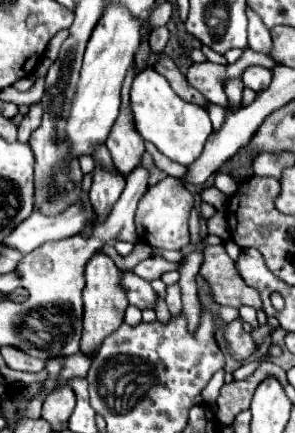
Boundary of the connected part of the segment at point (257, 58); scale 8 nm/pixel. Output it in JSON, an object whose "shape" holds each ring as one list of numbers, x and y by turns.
{"shape":[[246,49,244,55,234,64,224,66,208,63,208,61,206,61,206,63,194,63,194,65,188,69,186,79,188,79,188,85,194,87,196,91,200,91,210,103,216,103,216,105,226,107,226,105,228,105,228,99,226,99,224,83,222,83,222,81,240,77,244,70,250,65,260,65,270,70,275,67,274,61,272,61,270,57,266,57,266,55,256,55,256,51]]}

